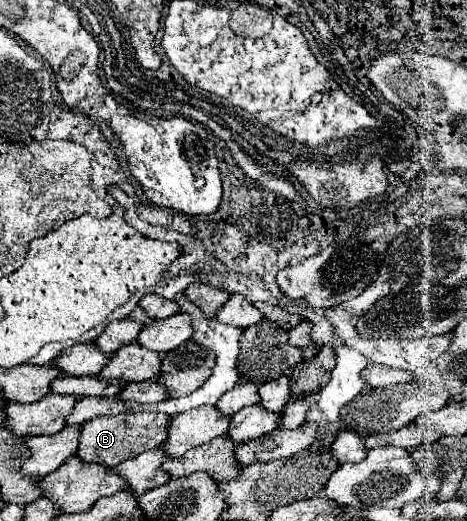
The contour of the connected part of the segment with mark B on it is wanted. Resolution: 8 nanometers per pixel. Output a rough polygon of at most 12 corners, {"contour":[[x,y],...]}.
{"contour":[[121,416],[81,426],[77,456],[113,468],[157,448],[167,428]]}

